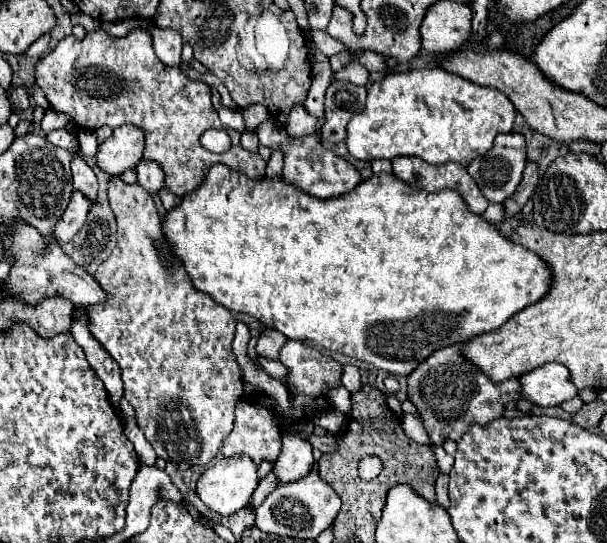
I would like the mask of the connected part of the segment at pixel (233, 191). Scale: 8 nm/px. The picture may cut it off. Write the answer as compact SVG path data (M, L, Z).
M212 165L212 169L206 173L204 185L188 193L186 197L182 197L180 205L174 211L166 213L166 217L162 219L162 229L172 251L176 253L176 257L182 259L188 275L192 277L194 287L208 293L218 305L248 313L250 317L258 319L266 327L278 329L288 339L312 341L316 347L326 347L336 353L356 357L360 361L366 361L382 371L388 371L400 377L408 377L426 357L430 357L438 349L444 349L456 343L466 343L478 335L500 329L516 313L520 313L528 305L538 303L538 299L542 299L550 291L550 285L552 285L552 269L546 265L546 261L542 261L536 253L528 251L526 247L512 243L498 227L488 223L482 215L468 213L466 201L462 201L458 193L418 191L404 185L400 179L396 179L390 173L374 175L362 181L356 189L352 189L346 195L332 197L332 199L314 199L312 195L306 195L298 191L296 187L286 185L278 177L276 179L266 179L266 177L250 179L242 173L228 169L226 165Z

